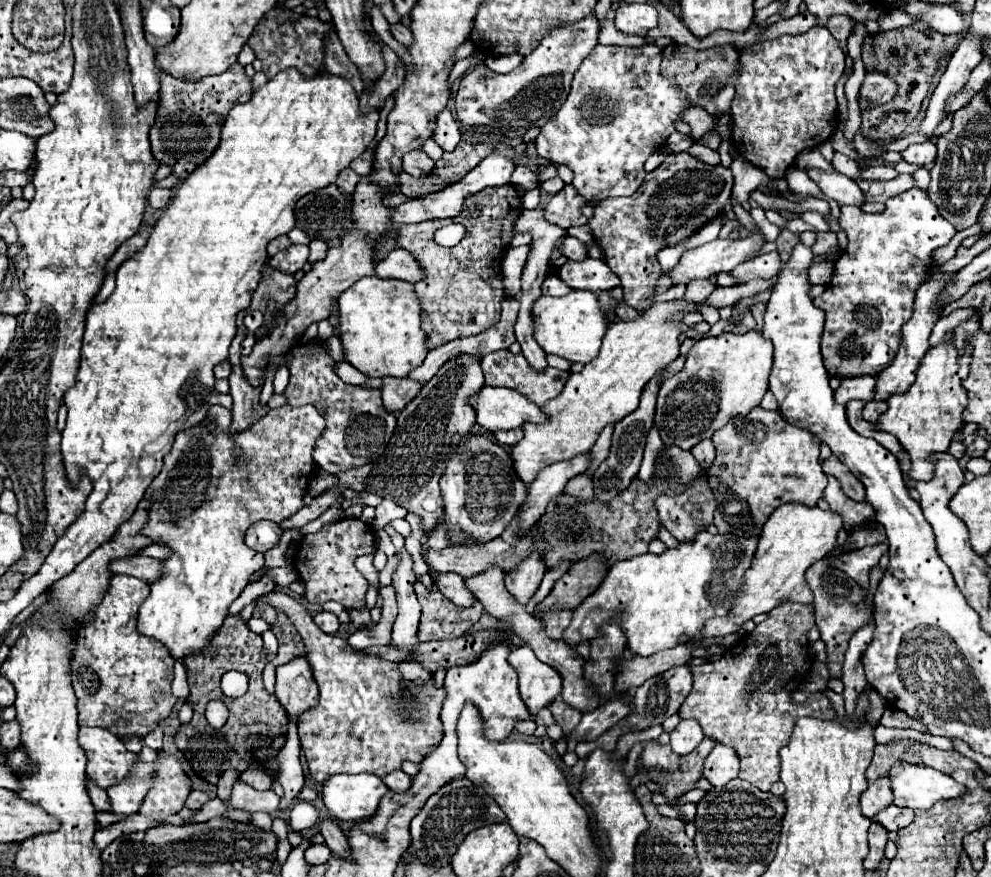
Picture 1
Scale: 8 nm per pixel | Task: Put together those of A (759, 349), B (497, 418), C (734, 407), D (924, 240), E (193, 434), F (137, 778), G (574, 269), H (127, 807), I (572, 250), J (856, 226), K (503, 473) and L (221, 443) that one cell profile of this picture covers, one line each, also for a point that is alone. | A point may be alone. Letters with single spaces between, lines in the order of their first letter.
A C
B
D J
E L
F H
G
I
K

